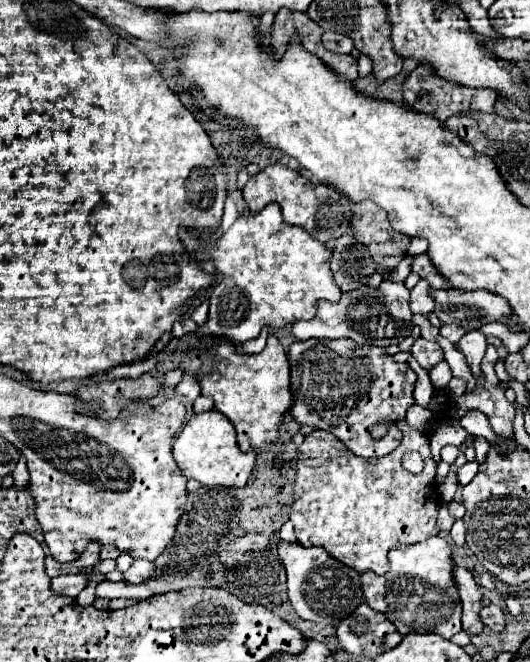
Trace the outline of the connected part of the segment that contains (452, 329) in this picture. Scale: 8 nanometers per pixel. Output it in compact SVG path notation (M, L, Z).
M441 326L441 330L439 330L439 334L443 336L443 338L447 338L449 342L453 342L453 344L457 344L461 338L463 338L463 334L465 334L465 330L463 328L457 328L457 326Z

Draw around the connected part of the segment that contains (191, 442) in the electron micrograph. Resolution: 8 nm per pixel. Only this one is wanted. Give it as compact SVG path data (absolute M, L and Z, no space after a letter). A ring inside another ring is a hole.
M217 410L191 416L173 444L173 458L187 478L193 478L205 486L243 488L255 466L255 452L239 450L233 424Z

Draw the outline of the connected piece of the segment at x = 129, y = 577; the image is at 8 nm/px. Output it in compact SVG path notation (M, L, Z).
M135 560L131 564L131 568L123 574L125 576L123 580L131 582L131 584L137 584L137 582L143 582L143 580L155 576L155 574L157 574L157 568L155 568L153 562L149 562L149 560Z

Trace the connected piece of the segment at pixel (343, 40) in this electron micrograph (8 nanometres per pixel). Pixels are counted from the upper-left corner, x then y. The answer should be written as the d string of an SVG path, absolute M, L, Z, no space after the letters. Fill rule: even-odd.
M325 32L323 34L323 46L331 52L351 54L353 40L349 40L349 36L343 36L343 34L337 34L337 32Z

